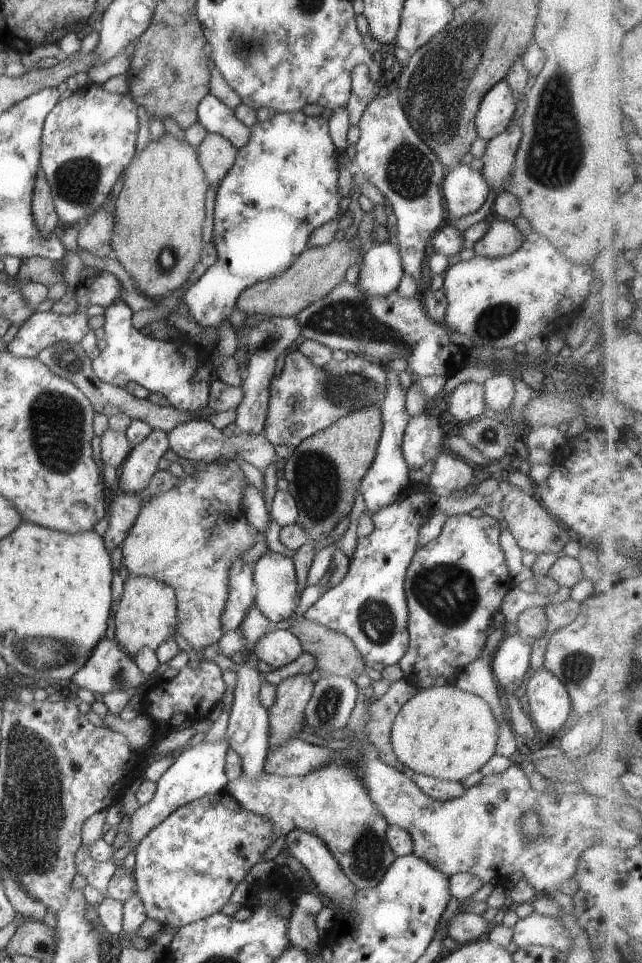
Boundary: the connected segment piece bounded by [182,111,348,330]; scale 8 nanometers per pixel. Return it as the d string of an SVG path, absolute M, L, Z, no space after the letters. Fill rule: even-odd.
M301 111L287 112L287 113L275 113L272 118L265 121L256 121L248 127L249 140L245 146L236 150L235 159L231 167L225 172L225 176L219 182L217 191L215 192L215 204L213 208L214 224L212 232L212 242L217 251L217 260L211 264L198 280L196 280L186 292L183 294L182 302L187 306L187 312L190 319L205 329L215 330L219 327L219 324L223 318L228 318L231 308L235 305L235 300L239 292L245 290L249 286L256 284L257 282L268 280L270 277L275 276L287 269L289 265L295 260L297 256L303 250L306 249L306 243L313 230L327 224L329 220L335 219L337 215L341 218L348 210L345 210L343 214L339 212L339 202L341 197L337 194L337 179L338 179L338 164L337 164L337 150L333 146L333 142L329 139L327 134L327 121L319 116L305 116Z

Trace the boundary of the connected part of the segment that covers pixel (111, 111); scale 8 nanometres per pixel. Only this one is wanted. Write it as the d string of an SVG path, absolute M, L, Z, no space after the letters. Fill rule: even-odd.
M86 83L85 86L73 92L69 98L57 102L55 107L51 108L43 120L38 169L43 172L49 184L51 204L63 228L73 226L77 222L83 224L87 218L93 216L93 212L103 208L112 186L120 178L123 168L133 158L138 126L136 105L129 96L107 93L99 84Z

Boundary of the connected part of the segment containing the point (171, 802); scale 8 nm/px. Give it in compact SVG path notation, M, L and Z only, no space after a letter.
M225 737L218 742L210 743L203 740L195 746L184 747L173 764L159 776L151 800L139 805L139 808L130 816L127 841L123 842L122 846L133 844L133 850L135 850L137 844L141 842L141 838L165 820L171 812L201 796L224 790L225 784L228 782L224 774L225 756L228 749L229 744Z

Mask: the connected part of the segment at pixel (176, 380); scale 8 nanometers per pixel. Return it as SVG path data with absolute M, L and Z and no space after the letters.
M115 300L104 309L105 323L101 328L105 331L103 340L106 345L92 360L93 373L99 380L121 389L128 383L137 384L149 393L161 394L171 407L178 410L198 412L207 409L207 380L193 378L201 364L198 362L195 344L177 339L164 342L141 334L132 328L132 311L122 300Z

